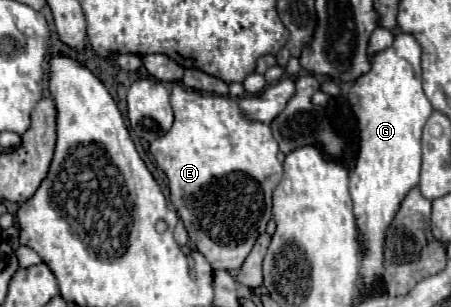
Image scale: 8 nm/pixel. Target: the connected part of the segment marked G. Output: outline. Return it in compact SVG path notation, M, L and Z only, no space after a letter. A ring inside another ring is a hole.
M399 33L389 49L373 55L371 71L351 85L349 103L359 129L359 155L355 169L349 175L355 223L365 249L359 279L365 287L371 287L383 275L387 229L399 211L403 197L419 183L421 129L433 113L433 107L423 93L419 43L411 35Z

